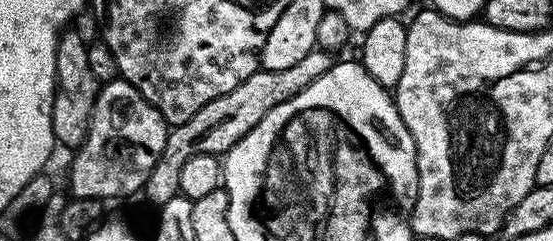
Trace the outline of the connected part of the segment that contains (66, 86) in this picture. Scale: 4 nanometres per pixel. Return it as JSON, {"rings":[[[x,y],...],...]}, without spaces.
{"rings":[[[75,28],[64,29],[55,49],[55,95],[53,96],[53,136],[60,147],[82,146],[89,120],[93,116],[93,104],[99,95],[100,83],[89,68],[88,39],[83,39]]]}

